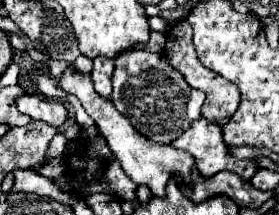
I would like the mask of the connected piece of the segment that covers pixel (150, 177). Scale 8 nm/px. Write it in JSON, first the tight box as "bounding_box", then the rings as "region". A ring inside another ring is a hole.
{"bounding_box":[58,70,194,198],"region":[[[66,70],[64,76],[60,78],[58,86],[66,92],[66,94],[72,94],[80,100],[80,104],[86,108],[88,116],[96,122],[98,130],[102,132],[102,136],[106,138],[110,150],[116,154],[116,158],[120,160],[122,164],[122,170],[136,182],[136,184],[142,184],[142,186],[148,186],[150,192],[158,198],[164,198],[166,196],[166,184],[170,178],[174,176],[180,176],[184,184],[190,184],[190,172],[192,172],[192,166],[194,166],[194,160],[188,152],[180,152],[172,146],[164,146],[164,144],[156,144],[154,140],[148,140],[144,138],[140,132],[136,132],[132,128],[132,124],[128,124],[128,120],[114,108],[114,104],[106,98],[102,98],[98,92],[94,92],[94,86],[92,86],[92,80],[90,76],[84,76],[80,72],[70,72]]]}

